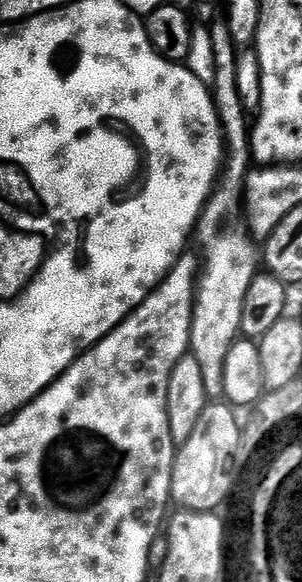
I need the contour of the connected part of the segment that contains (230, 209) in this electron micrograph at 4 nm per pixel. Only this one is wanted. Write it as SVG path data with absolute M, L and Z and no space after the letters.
M215 19L214 23L209 25L208 35L210 35L210 37L212 38L212 46L216 50L216 78L214 79L212 85L212 95L214 97L214 105L216 106L216 110L218 111L218 117L220 118L220 122L222 123L222 131L224 133L224 148L228 155L225 157L224 167L215 183L213 193L206 207L203 208L200 217L200 228L203 228L203 230L206 231L207 234L210 235L210 237L208 237L206 240L206 260L204 256L204 267L201 269L200 283L197 285L196 288L196 303L194 305L194 313L192 314L192 326L190 327L189 351L196 358L196 362L200 362L200 370L204 370L204 390L206 391L207 397L209 397L211 401L218 402L221 401L226 395L226 391L224 390L224 358L228 358L228 350L231 348L231 346L233 346L234 341L239 339L242 330L242 311L244 310L244 298L248 294L248 286L252 286L255 275L259 271L260 256L258 252L257 254L254 253L254 247L256 247L255 241L252 239L246 227L245 219L243 219L243 217L240 215L239 197L243 195L244 189L246 187L246 174L252 164L252 157L250 155L250 137L248 135L248 113L246 111L246 107L240 102L240 90L237 89L236 84L236 66L238 65L238 54L240 48L239 45L235 44L234 39L232 38L232 34L228 30L225 19Z

